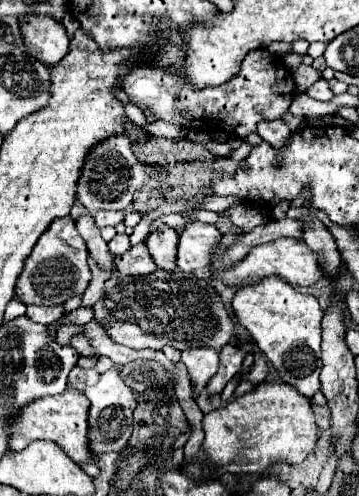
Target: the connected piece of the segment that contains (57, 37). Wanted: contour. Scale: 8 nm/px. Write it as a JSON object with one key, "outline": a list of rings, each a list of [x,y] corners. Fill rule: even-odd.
{"outline":[[[48,16],[22,18],[22,36],[26,50],[46,66],[56,66],[70,52],[66,28]]]}

